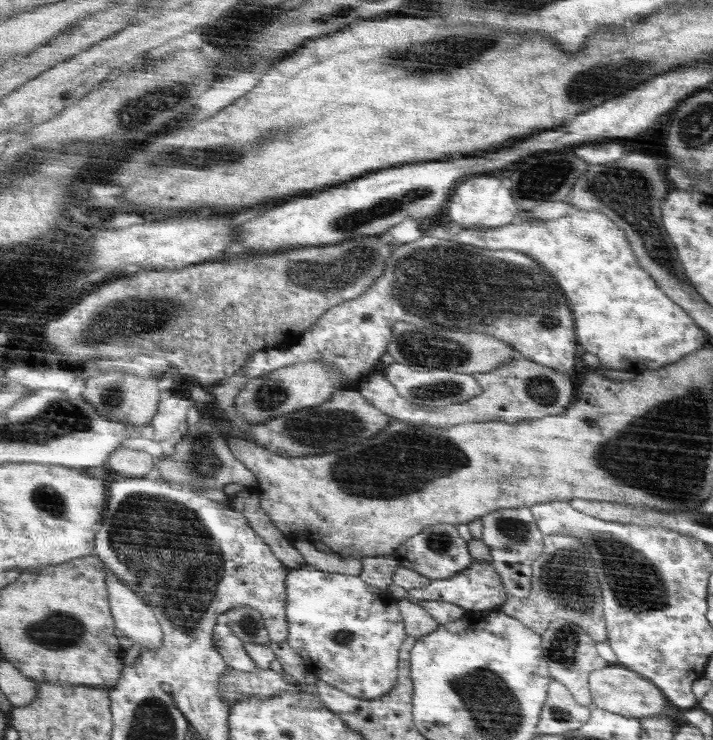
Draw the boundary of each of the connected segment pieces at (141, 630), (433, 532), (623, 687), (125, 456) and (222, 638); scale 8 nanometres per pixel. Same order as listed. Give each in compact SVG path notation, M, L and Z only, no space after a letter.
M112 572L106 578L109 586L109 599L112 605L114 624L124 632L127 644L135 643L141 648L156 650L162 646L162 629L152 608L127 588Z
M434 524L425 527L418 535L413 535L406 543L401 544L396 556L399 564L430 580L450 579L450 576L466 571L472 564L473 557L468 554L466 542L460 538L454 524Z
M608 664L602 669L592 671L588 682L594 706L606 709L608 712L642 719L648 716L662 716L662 714L673 717L676 710L653 682L621 664Z
M123 447L116 450L116 452L112 452L112 454L110 454L108 468L114 470L114 472L124 474L128 478L146 476L156 466L156 462L159 460L142 450L130 450Z
M216 621L212 630L212 646L221 653L230 668L241 671L256 671L258 664L244 649L244 642L224 621Z

